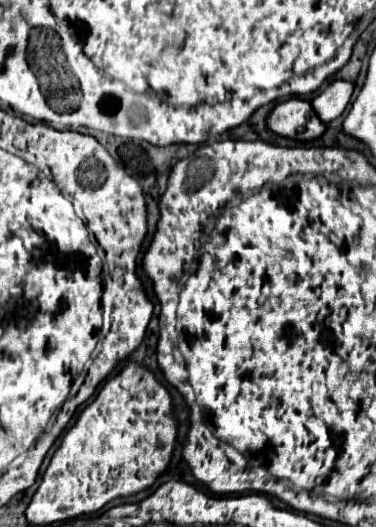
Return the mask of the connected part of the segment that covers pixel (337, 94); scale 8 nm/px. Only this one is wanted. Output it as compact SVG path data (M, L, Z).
M335 79L335 81L331 81L331 83L311 101L311 105L315 107L317 115L319 115L325 123L329 123L329 121L337 119L337 117L345 111L347 103L349 103L349 99L351 99L351 93L353 93L353 83L351 83L351 81Z

